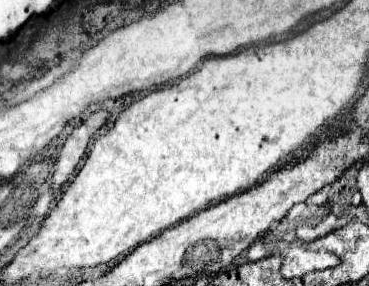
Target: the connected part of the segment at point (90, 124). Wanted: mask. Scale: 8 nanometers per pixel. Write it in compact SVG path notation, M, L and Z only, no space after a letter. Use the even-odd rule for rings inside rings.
M107 111L91 113L89 119L83 121L79 127L75 127L73 133L67 137L67 141L63 143L63 147L59 151L59 159L55 163L55 171L53 171L51 183L49 183L53 195L61 191L61 185L67 181L67 177L73 173L73 169L81 161L91 135L105 123L105 119L107 119Z

